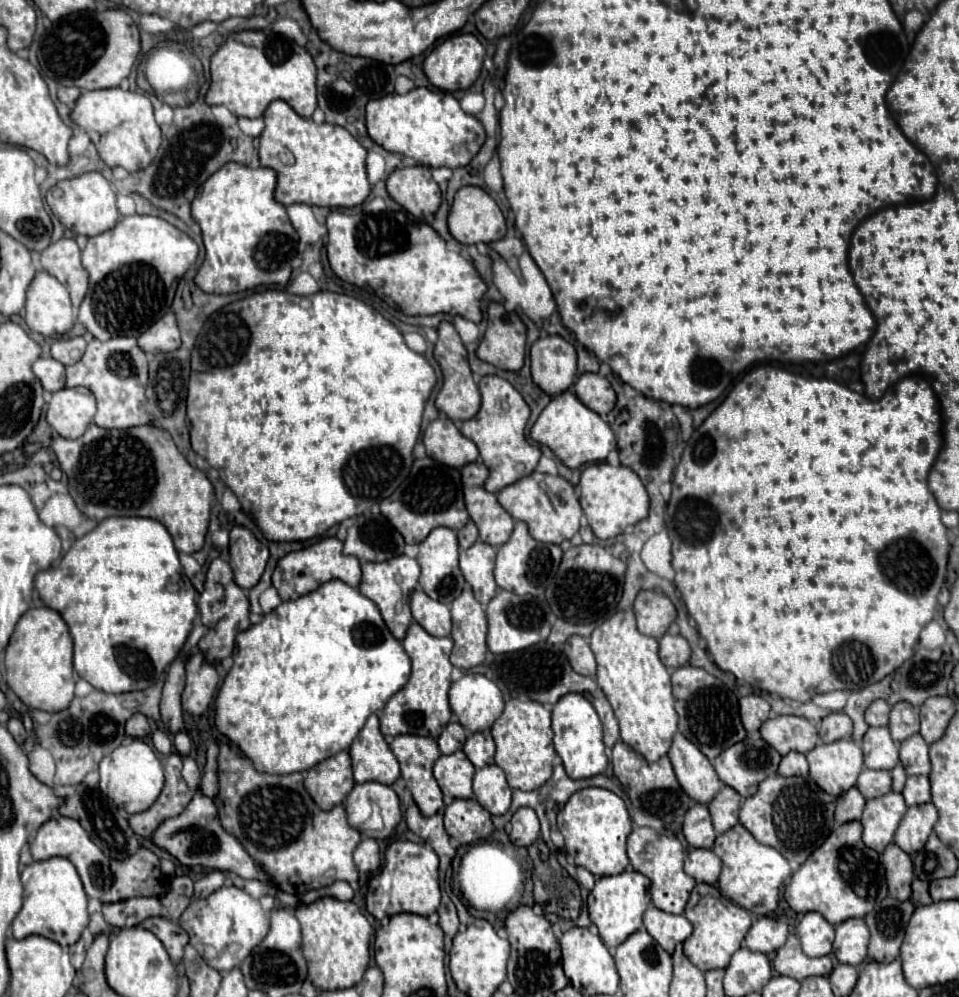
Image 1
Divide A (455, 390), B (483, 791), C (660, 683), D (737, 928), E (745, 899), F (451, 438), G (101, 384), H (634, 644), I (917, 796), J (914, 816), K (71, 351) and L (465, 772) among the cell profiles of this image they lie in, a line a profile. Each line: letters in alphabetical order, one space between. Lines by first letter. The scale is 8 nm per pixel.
A
B
C H
D
E
F
G
I
J
K
L

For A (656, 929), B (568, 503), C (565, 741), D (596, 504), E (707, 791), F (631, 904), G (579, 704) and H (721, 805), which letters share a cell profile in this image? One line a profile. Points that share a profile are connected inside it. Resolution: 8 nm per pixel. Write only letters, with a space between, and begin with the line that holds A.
A
B
C G
D
E
F
H

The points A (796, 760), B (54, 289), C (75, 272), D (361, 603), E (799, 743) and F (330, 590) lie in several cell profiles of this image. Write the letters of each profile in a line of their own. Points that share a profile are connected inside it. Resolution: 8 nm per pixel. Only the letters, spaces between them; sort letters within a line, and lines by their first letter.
A
B
C
D F
E

